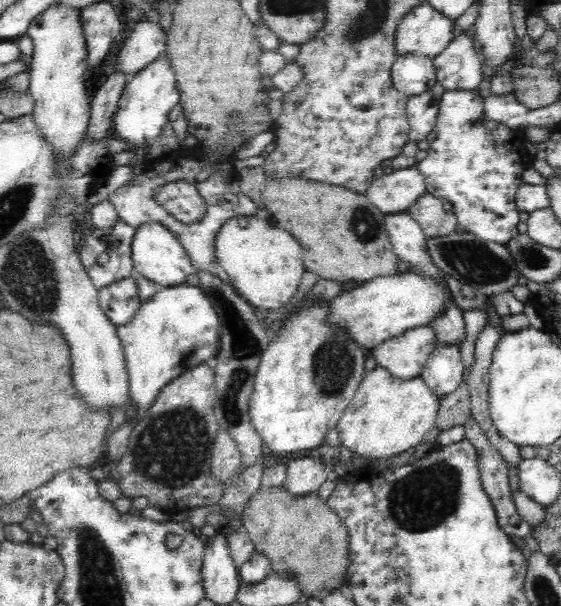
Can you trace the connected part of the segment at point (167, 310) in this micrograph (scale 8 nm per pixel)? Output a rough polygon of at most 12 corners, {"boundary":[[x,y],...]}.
{"boundary":[[161,287],[125,325],[130,397],[160,389],[219,351],[202,289]]}

